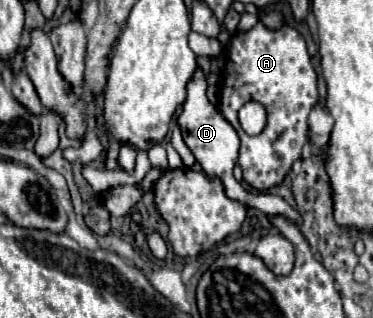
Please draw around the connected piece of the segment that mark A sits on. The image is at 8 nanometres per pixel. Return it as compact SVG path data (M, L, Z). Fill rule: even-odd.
M262 23L250 31L238 33L230 39L226 47L226 65L222 69L220 81L220 113L240 137L240 157L244 181L256 191L264 193L284 181L292 165L302 157L308 139L308 113L318 103L316 71L312 69L310 55L302 35L284 25L280 31L270 31ZM258 101L266 107L268 123L264 131L256 137L248 137L238 123L238 109L248 103Z

